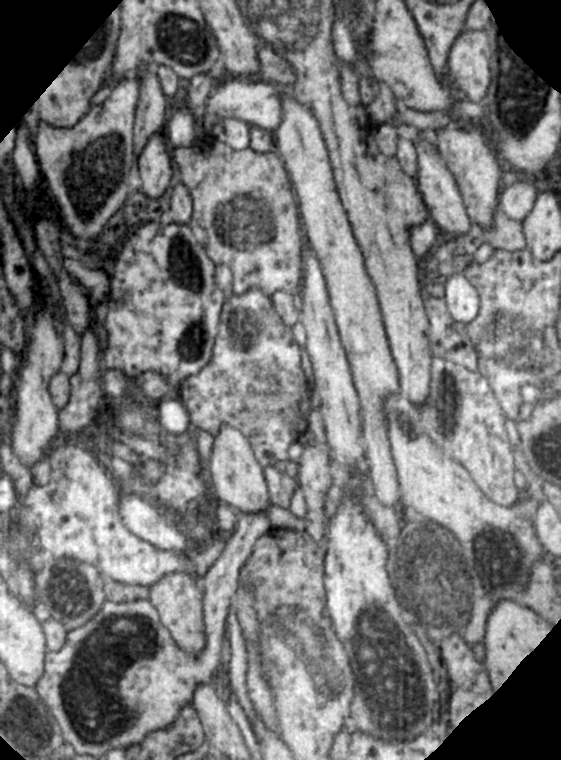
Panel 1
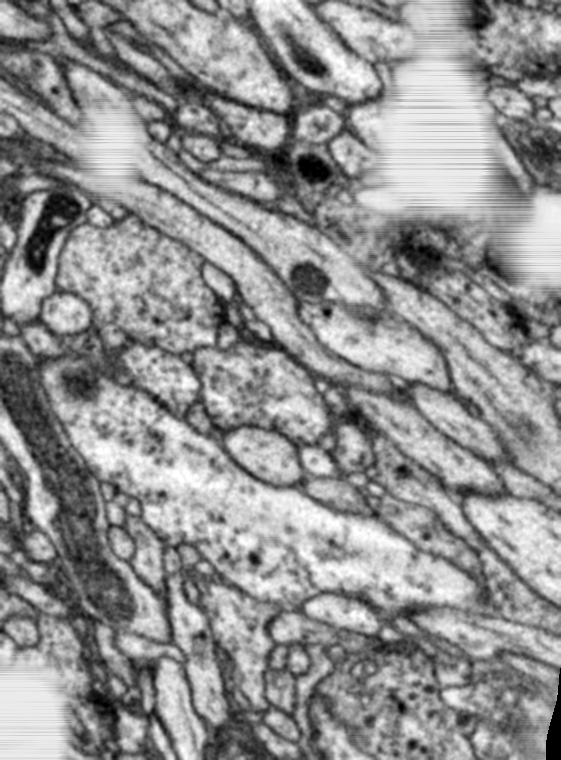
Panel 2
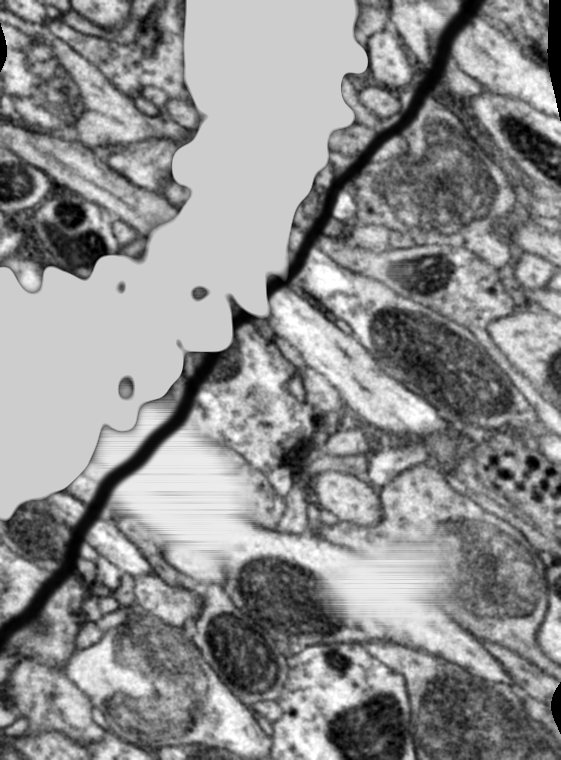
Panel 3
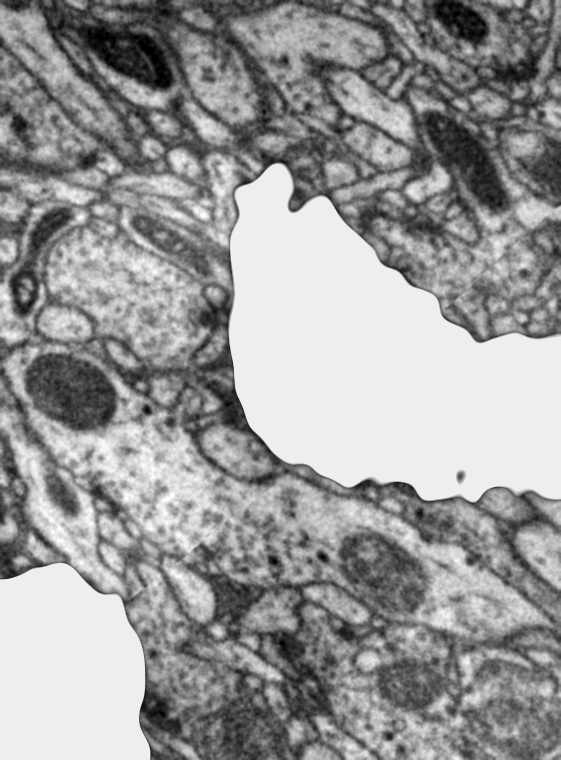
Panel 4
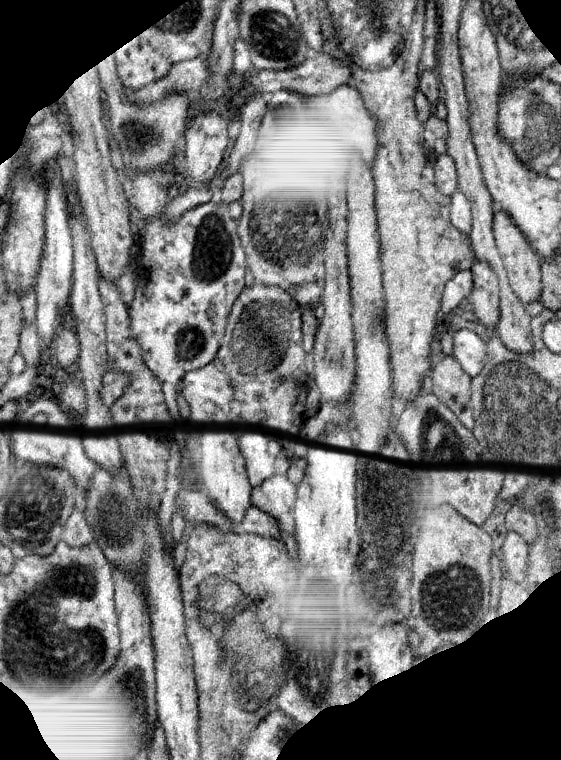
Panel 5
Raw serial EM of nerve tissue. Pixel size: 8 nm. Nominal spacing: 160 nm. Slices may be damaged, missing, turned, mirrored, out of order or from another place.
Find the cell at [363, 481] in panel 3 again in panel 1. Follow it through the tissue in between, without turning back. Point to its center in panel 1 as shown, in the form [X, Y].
[238, 479]

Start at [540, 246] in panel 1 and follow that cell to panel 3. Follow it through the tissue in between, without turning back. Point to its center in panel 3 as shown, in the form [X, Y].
[388, 68]

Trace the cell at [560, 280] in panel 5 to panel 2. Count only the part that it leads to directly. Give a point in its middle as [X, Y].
[353, 158]

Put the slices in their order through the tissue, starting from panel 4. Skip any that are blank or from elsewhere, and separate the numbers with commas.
4, 2, 1, 5, 3

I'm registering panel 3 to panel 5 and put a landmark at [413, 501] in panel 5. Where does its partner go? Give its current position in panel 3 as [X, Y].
[461, 348]

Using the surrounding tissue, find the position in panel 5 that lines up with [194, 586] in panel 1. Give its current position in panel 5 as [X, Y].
[149, 548]

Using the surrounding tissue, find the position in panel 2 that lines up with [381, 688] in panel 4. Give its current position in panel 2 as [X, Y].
[373, 695]

